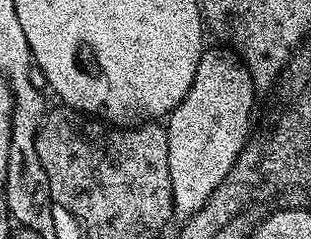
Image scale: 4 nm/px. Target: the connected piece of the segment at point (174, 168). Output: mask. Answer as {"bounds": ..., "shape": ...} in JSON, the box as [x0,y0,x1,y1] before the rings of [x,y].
{"bounds":[167,48,257,216],"shape":[[[230,48],[204,50],[189,93],[167,117],[167,156],[174,216],[191,216],[232,168],[251,133],[251,111],[257,88],[251,74]]]}

